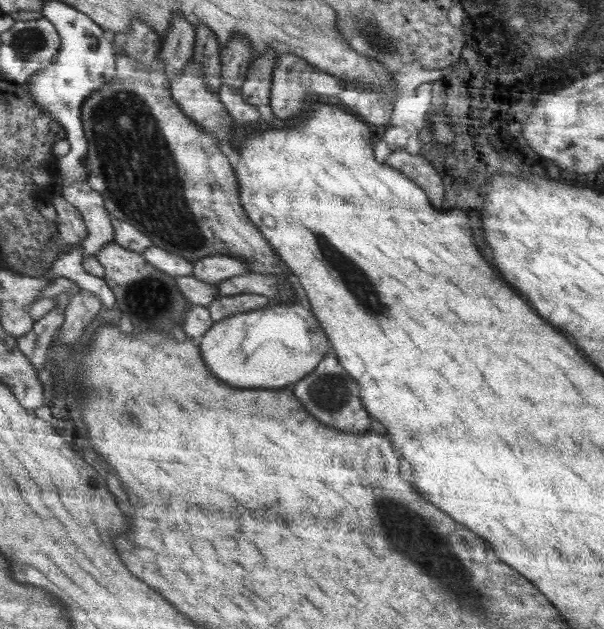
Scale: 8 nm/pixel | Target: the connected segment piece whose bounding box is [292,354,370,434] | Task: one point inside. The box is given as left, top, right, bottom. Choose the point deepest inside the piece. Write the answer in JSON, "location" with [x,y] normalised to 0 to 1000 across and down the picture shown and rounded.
{"location":[545,625]}

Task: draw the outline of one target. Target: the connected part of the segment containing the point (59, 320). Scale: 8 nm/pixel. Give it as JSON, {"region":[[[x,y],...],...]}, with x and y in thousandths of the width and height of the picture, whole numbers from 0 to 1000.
{"region":[[[113,464],[91,471],[89,491],[58,510],[46,529],[30,536],[33,553],[50,568],[60,585],[73,587],[76,580],[79,555],[106,512],[108,493],[118,472]]]}

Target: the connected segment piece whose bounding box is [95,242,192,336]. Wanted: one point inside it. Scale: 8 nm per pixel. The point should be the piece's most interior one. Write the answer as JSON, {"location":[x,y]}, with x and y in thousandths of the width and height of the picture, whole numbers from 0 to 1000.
{"location":[248,474]}

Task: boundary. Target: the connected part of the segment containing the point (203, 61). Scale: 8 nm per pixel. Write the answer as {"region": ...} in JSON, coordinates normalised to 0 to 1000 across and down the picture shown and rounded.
{"region":[[[328,37],[323,48],[320,95],[334,103],[334,126],[341,129],[348,145],[364,143],[366,78],[358,54],[338,37]]]}

